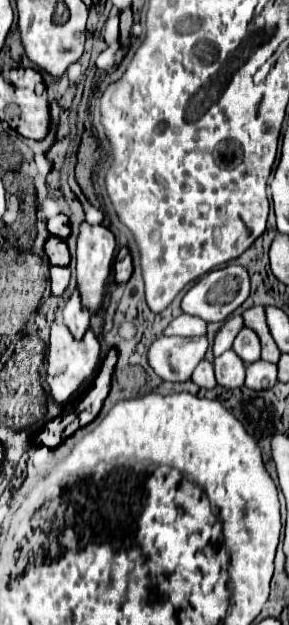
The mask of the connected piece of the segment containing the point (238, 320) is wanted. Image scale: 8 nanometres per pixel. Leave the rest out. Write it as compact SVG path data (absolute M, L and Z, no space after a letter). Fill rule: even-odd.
M240 315L230 317L230 319L222 325L222 329L218 331L218 335L216 335L216 339L214 339L214 355L216 355L216 357L220 357L224 351L232 349L232 343L234 343L234 339L236 339L236 335L240 333L242 327L244 327L244 319L242 319Z

